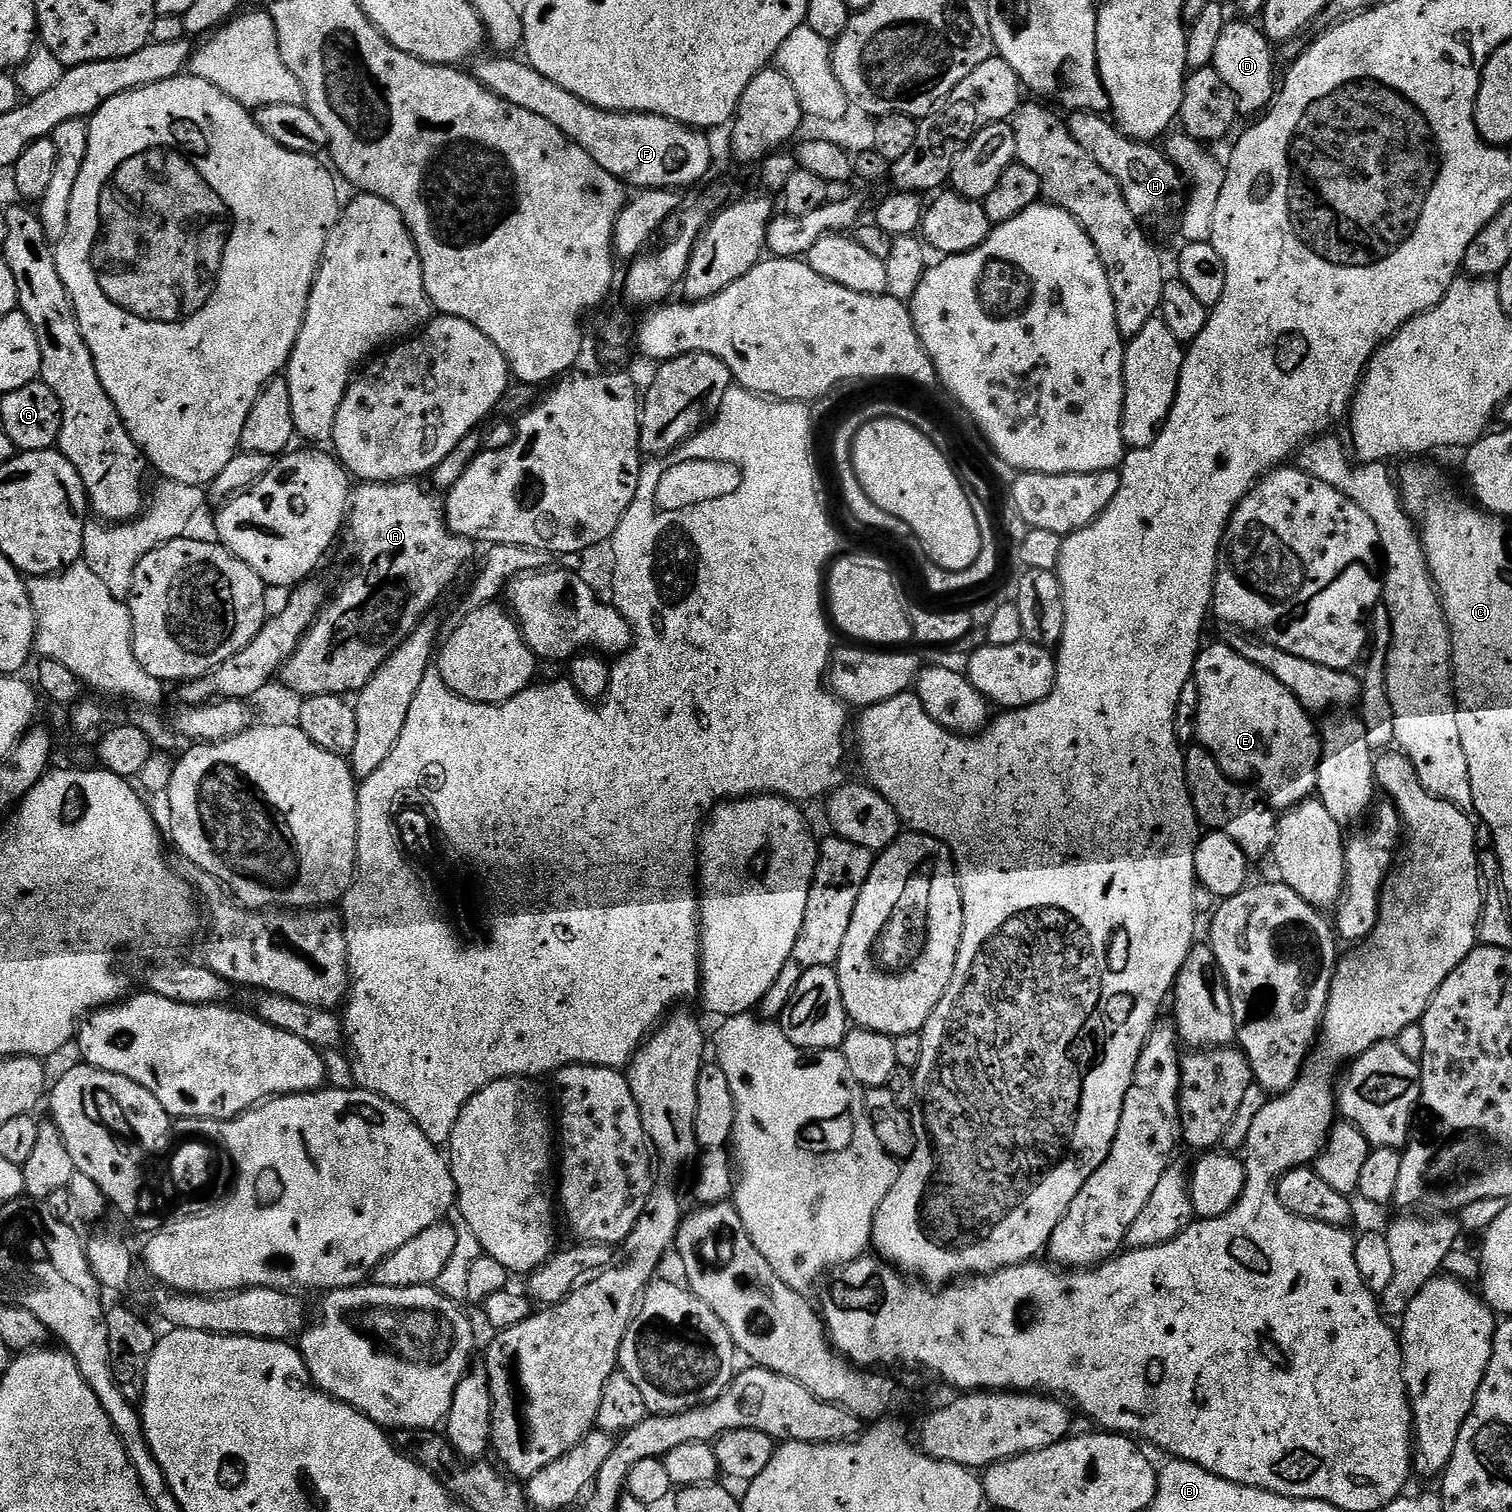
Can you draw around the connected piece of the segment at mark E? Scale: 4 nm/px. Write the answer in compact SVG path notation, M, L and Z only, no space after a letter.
M1224 642L1224 644L1212 644L1209 648L1208 645L1201 647L1200 654L1196 657L1194 683L1198 690L1195 739L1198 741L1199 747L1204 748L1213 756L1218 762L1218 766L1228 777L1235 780L1238 784L1251 785L1263 797L1268 807L1273 810L1293 808L1294 805L1302 803L1315 793L1316 783L1318 782L1318 766L1320 765L1320 746L1322 743L1321 737L1318 735L1317 725L1316 728L1312 725L1313 717L1300 705L1298 698L1294 698L1294 694L1290 694L1290 690L1286 690L1286 686L1282 686L1282 682L1278 682L1278 678L1274 678L1274 674L1262 670L1262 666L1254 666L1254 662L1242 658L1242 654L1235 652L1231 643Z

